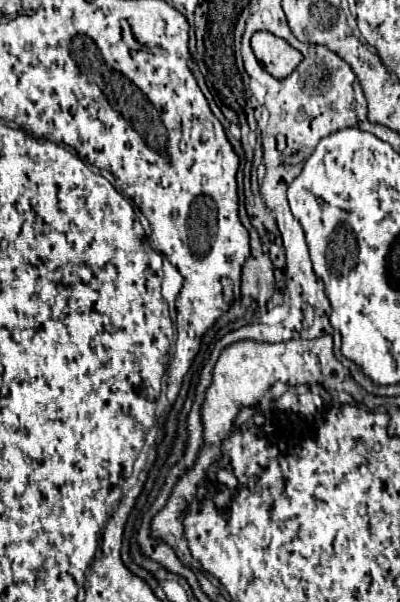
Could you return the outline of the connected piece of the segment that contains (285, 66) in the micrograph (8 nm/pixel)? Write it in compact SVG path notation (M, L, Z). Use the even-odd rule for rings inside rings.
M257 31L251 39L251 47L265 71L277 79L287 77L303 61L303 55L295 47L269 31Z

